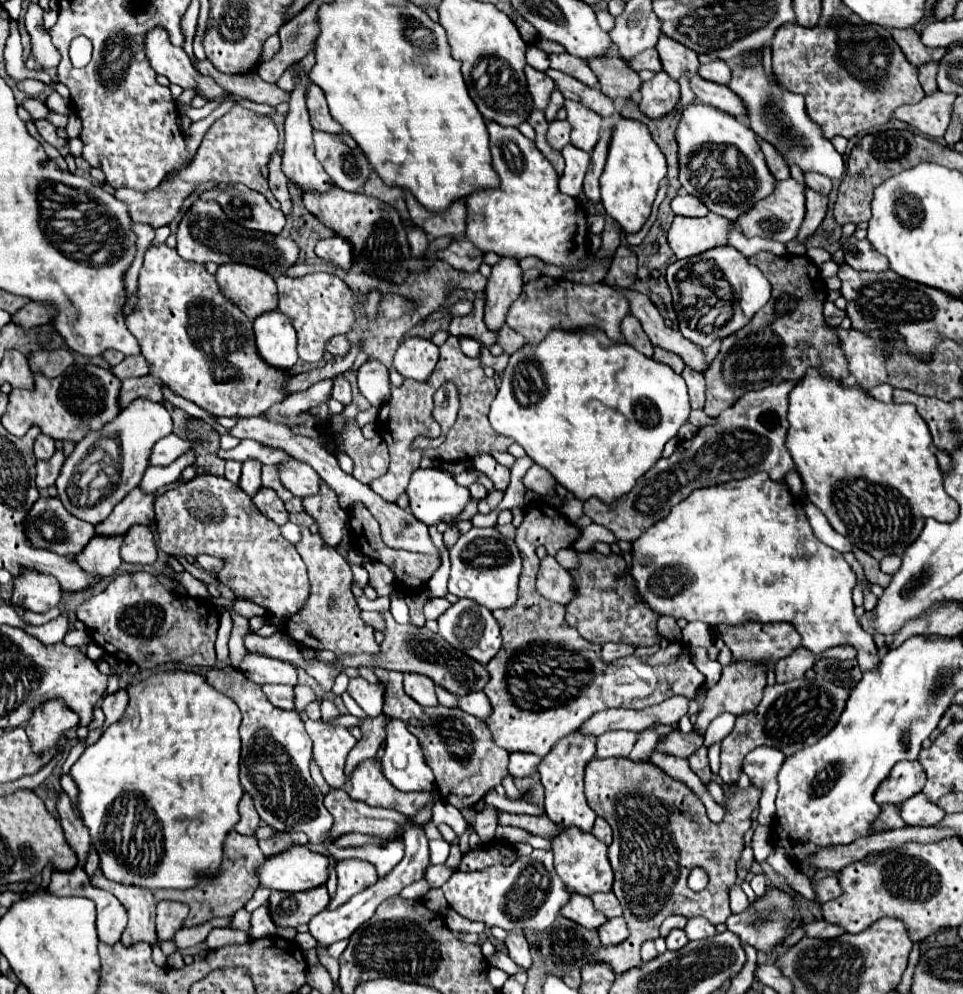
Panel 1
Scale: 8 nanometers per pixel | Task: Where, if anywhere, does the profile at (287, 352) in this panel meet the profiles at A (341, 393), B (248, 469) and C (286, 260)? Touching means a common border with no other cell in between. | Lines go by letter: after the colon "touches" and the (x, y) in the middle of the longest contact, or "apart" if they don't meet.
A: apart
B: apart
C: apart

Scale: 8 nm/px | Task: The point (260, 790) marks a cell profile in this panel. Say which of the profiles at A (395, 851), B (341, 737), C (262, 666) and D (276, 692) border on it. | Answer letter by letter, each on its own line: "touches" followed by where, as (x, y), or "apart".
A: touches (319, 845)
B: touches (309, 738)
C: touches (249, 678)
D: touches (271, 702)

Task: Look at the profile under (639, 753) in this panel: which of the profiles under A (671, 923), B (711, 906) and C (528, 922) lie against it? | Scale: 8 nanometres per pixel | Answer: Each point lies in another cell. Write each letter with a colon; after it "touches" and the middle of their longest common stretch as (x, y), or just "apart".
A: apart
B: touches (636, 760)
C: apart

